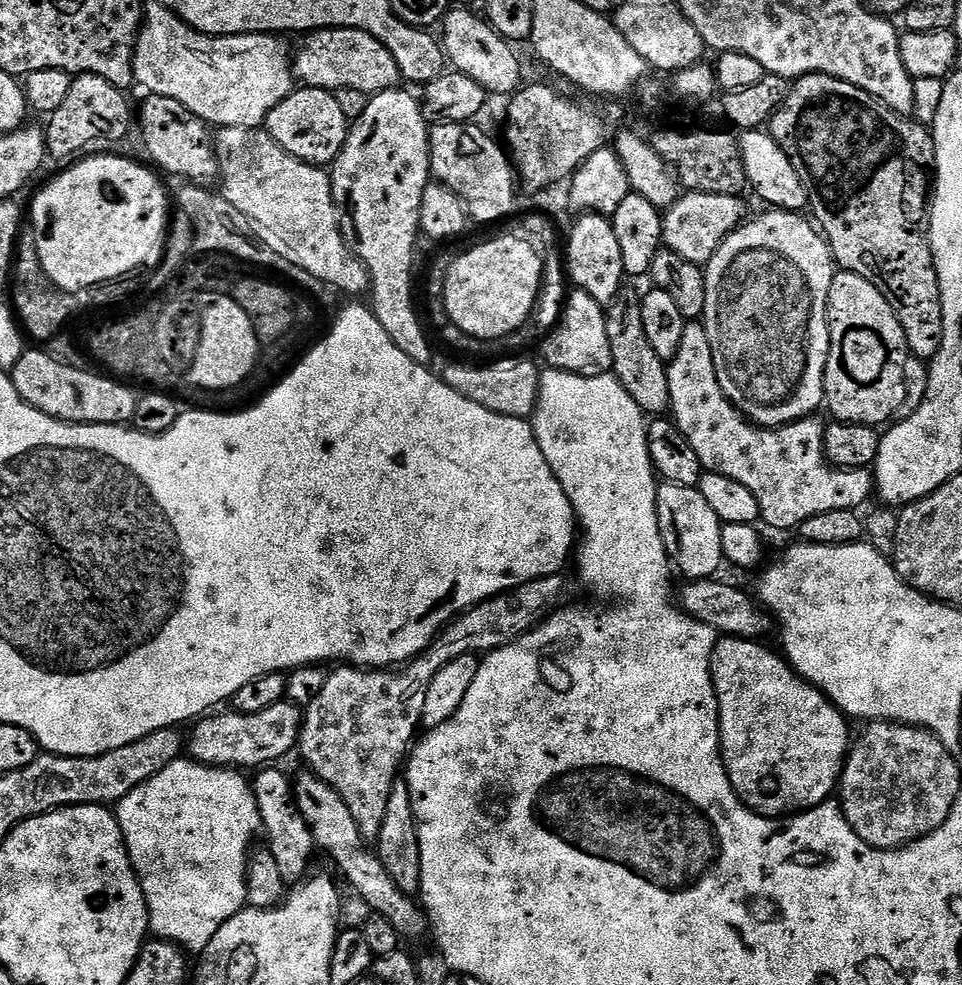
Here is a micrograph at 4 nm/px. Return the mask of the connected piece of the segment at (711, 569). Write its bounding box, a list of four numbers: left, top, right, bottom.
[656,483,725,580]

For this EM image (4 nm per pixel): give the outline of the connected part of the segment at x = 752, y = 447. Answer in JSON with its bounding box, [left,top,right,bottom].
[667,323,874,529]

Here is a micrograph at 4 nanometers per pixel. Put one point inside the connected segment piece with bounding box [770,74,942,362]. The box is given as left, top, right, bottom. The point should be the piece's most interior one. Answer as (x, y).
(868, 172)

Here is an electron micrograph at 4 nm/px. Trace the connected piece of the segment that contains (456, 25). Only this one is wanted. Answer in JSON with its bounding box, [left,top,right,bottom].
[442,7,522,97]

